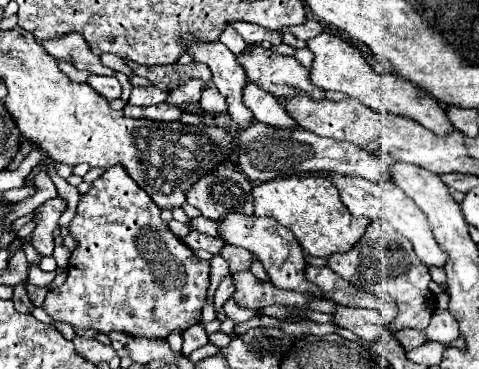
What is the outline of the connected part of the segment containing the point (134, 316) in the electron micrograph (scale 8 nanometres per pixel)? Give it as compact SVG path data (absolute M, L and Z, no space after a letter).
M122 166L108 168L90 184L88 194L78 202L76 216L70 222L70 234L78 240L78 248L70 256L68 278L62 286L50 290L42 304L52 320L66 322L80 330L92 328L106 334L120 330L142 338L166 338L172 332L184 332L200 322L210 284L210 264L198 260L194 252L170 232L168 224L160 218L158 206L138 188Z

